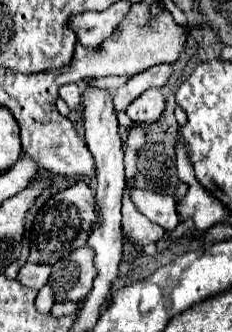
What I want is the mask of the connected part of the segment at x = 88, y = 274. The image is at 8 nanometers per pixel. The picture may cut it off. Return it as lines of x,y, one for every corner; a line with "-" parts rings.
87,245
59,259
53,265
53,271
49,277
49,285
55,293
55,301
79,303
91,291
95,273
97,271
93,267
93,253

